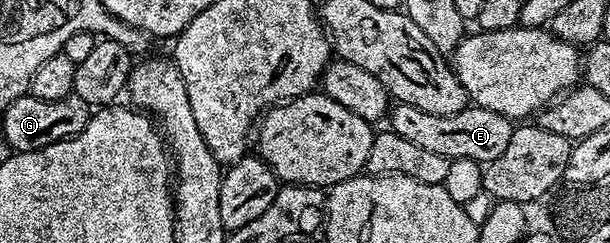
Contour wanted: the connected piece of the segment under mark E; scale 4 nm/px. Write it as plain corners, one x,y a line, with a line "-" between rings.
401,102
390,110
390,128
398,132
398,136
427,148
430,152
438,152
438,156
447,158
465,158
481,164
498,160
510,144
510,136
514,129
513,119
502,116
498,112
490,112
490,108
482,108
470,104
462,112
453,114
431,114
422,112
422,108
414,108
414,104

